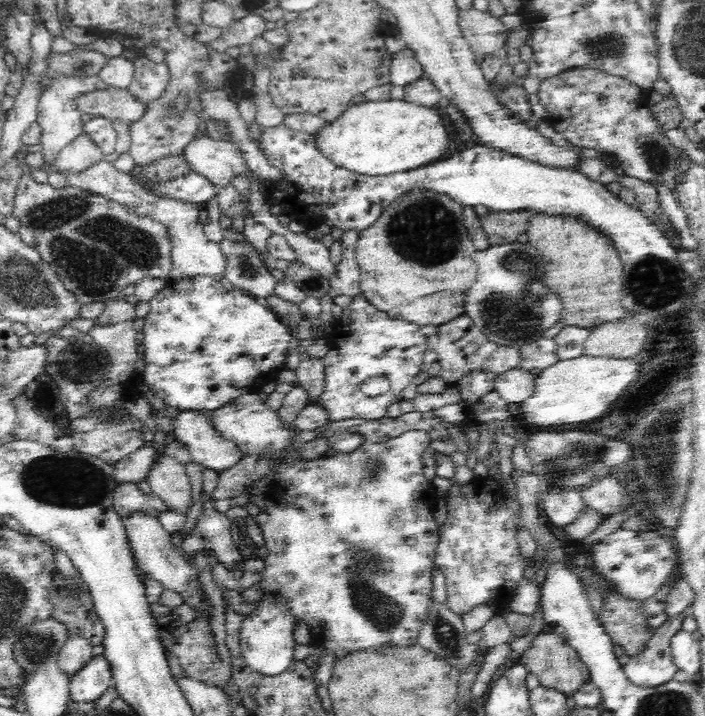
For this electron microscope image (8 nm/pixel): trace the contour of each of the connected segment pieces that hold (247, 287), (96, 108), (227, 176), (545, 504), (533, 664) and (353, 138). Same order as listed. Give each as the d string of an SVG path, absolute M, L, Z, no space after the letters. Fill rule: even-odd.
M223 239L218 244L227 257L226 279L234 288L249 292L250 296L259 300L275 292L277 281L270 274L263 257L248 240L232 242Z
M108 88L82 94L78 98L78 109L92 117L104 117L114 122L134 124L142 120L149 102L142 102L130 89Z
M200 133L184 149L190 170L206 177L215 187L226 186L234 175L246 176L248 170L241 152L229 140L213 140Z
M552 489L541 496L542 510L547 524L557 532L562 532L564 526L572 524L582 511L588 508L578 491L560 491Z
M540 632L530 642L530 648L519 659L529 673L537 675L541 686L558 690L566 697L574 697L584 685L591 682L589 669L579 657L578 651L574 650L566 639L557 634L544 634Z
M399 94L390 100L350 104L338 120L320 128L318 147L334 164L366 176L386 176L435 163L450 152L450 132L444 118L431 107L406 102Z

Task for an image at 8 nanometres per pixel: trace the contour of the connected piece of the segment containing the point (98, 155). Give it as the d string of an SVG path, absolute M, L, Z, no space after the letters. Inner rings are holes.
M83 130L72 142L62 147L53 164L56 170L83 171L103 157L99 146Z

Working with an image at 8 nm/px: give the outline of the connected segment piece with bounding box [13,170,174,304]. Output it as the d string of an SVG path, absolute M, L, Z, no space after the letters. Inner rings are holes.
M30 170L22 173L16 195L14 217L22 223L21 226L32 228L32 236L21 236L23 242L38 250L41 258L54 268L66 288L83 304L107 303L122 294L126 286L138 284L144 278L172 280L173 236L169 228L152 215L139 215L135 206L97 192L72 186L56 190L48 181L36 182Z

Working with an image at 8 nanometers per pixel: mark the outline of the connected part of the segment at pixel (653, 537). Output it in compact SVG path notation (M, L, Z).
M621 528L604 537L602 542L592 546L594 568L610 582L613 590L624 598L645 601L654 596L678 564L677 551L662 531L638 532Z

